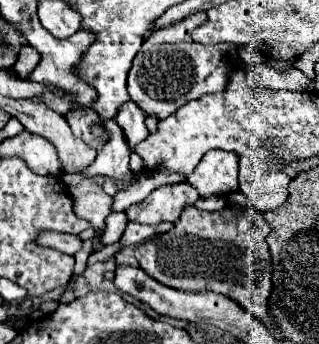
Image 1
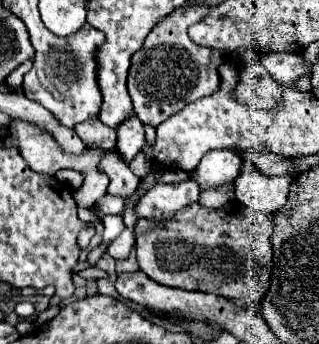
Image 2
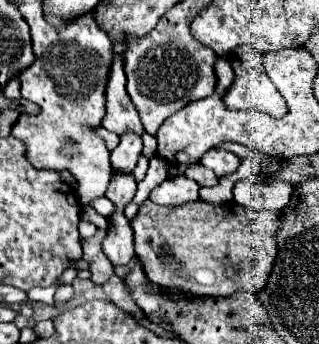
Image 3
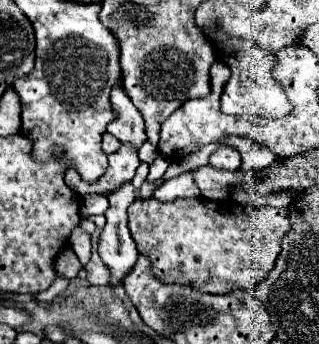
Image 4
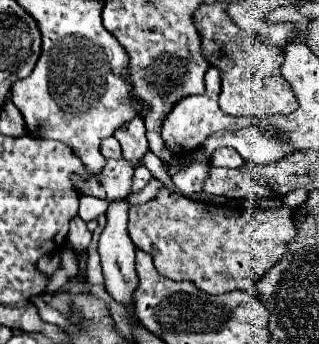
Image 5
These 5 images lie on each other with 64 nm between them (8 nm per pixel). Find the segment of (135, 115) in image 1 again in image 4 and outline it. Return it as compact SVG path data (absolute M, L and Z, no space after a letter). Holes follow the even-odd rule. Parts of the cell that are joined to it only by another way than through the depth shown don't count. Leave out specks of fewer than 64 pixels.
M122 146L120 152L108 156L108 168L96 184L86 184L76 170L66 172L66 184L78 190L80 194L104 194L112 192L112 188L120 188L120 184L128 184L134 178L134 172L138 168L140 160L138 154L130 146Z

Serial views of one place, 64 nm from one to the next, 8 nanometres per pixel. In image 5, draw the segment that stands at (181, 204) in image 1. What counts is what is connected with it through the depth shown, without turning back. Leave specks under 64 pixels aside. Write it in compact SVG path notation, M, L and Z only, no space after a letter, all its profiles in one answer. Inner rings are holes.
M192 162L190 166L186 166L174 174L174 184L184 194L200 192L204 180L208 178L208 168L210 168L208 162Z

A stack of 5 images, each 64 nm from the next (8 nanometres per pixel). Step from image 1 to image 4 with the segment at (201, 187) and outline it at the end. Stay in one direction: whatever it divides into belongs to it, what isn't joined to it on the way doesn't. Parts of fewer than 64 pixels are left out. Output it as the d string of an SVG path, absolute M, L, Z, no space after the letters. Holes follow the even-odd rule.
M218 148L216 152L212 152L210 156L210 166L212 164L224 164L224 166L214 166L214 168L224 168L224 170L238 170L242 160L240 160L240 152L236 148Z

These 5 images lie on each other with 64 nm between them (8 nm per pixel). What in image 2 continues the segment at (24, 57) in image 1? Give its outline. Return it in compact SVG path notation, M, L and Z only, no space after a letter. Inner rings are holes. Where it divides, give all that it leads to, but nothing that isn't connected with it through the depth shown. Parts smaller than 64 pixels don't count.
M32 60L24 62L22 66L18 66L18 68L6 78L6 84L8 84L8 88L12 88L12 92L20 92L20 88L22 88L22 76L24 76L24 72L28 72L30 68L32 68Z

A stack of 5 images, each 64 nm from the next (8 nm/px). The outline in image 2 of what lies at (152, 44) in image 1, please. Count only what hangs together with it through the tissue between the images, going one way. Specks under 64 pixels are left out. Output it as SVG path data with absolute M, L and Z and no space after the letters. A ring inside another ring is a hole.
M178 8L160 20L146 36L144 46L132 54L128 70L128 92L134 102L134 112L142 124L158 126L186 104L210 96L220 86L218 66L226 62L226 54L194 44L188 38L188 26L200 22L206 16L206 8Z

